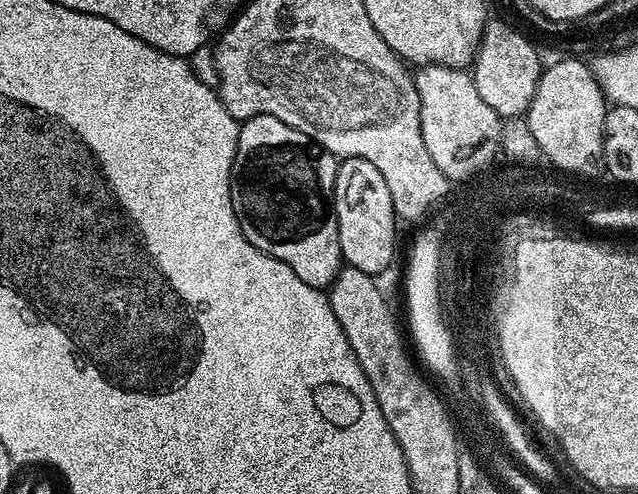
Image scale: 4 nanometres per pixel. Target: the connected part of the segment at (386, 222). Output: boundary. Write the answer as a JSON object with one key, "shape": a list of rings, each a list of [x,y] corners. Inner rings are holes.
{"shape":[[[348,157],[340,160],[333,190],[333,212],[339,225],[341,257],[348,266],[374,277],[384,275],[394,266],[399,220],[391,201],[391,189],[387,189],[383,173],[371,161]]]}

